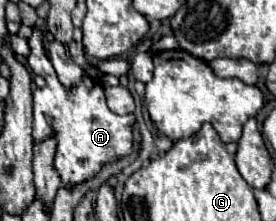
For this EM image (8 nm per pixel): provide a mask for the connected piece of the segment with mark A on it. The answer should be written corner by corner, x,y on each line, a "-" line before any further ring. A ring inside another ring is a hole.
34,28
30,44
30,56
28,66
34,74
42,76
46,80
46,88
34,92
34,130
32,138
34,142
48,140
50,136
56,138
56,154
54,154
54,168
60,174
62,186
72,190
78,184
92,180
104,164
112,164
128,154
132,154
132,126
134,126
134,114
118,116
106,106
104,90
98,80
92,80
84,76
78,86
66,88
60,84
48,56
42,44
42,34
38,28

